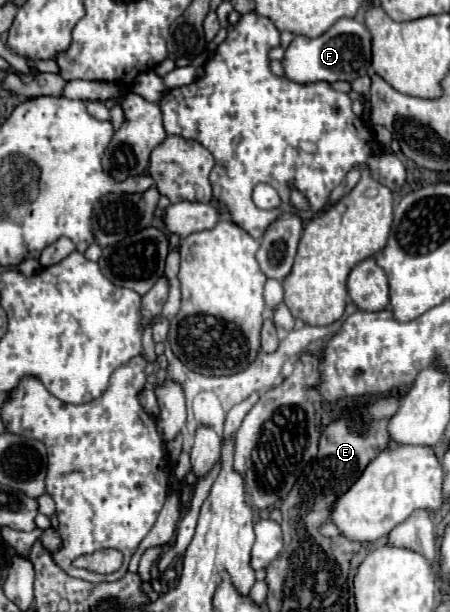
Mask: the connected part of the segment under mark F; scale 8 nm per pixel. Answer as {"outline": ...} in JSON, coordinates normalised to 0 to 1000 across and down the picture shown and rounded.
{"outline":[[[760,29],[707,62],[658,59],[636,82],[631,111],[636,111],[636,127],[653,134],[702,134],[702,131],[782,134],[787,127],[809,124],[818,118],[822,95],[827,92],[822,92],[818,46],[804,36],[791,36],[787,29]]]}

